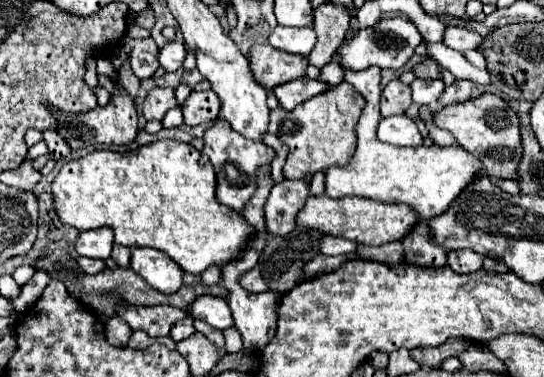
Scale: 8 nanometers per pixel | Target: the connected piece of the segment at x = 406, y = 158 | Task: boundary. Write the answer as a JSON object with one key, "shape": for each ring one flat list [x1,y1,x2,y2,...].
{"shape":[[368,67,364,71,346,71,344,77,348,83,352,83,366,99,366,107,362,111,362,117,358,121,358,147,352,157,352,161,344,167,330,167,326,171,326,193,332,199,356,195,366,197,382,203,410,203,410,207,416,207,420,215,426,219,432,219,436,215,442,215,454,199,470,187,476,177,486,175,480,159,470,155,460,145,440,147,432,143,430,147,396,147,386,145,376,137,376,127,380,117,380,67]]}

